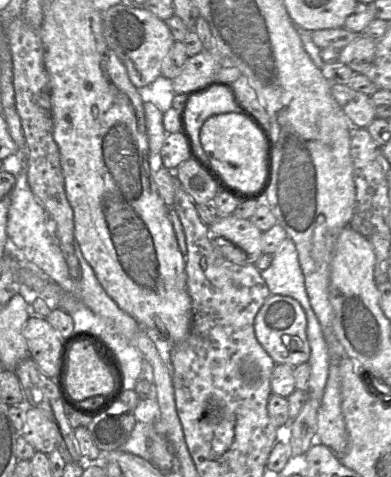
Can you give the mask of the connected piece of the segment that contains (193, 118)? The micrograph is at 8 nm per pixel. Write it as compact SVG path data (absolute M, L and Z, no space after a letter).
M213 86L207 91L193 94L188 98L185 109L186 127L197 153L202 158L206 158L200 142L203 123L213 115L227 112L237 112L237 107L228 89L223 86Z

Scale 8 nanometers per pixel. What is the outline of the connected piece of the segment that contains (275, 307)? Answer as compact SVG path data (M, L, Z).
M270 295L256 314L254 332L257 340L276 364L289 364L296 367L308 362L310 346L306 334L306 315L294 298Z

